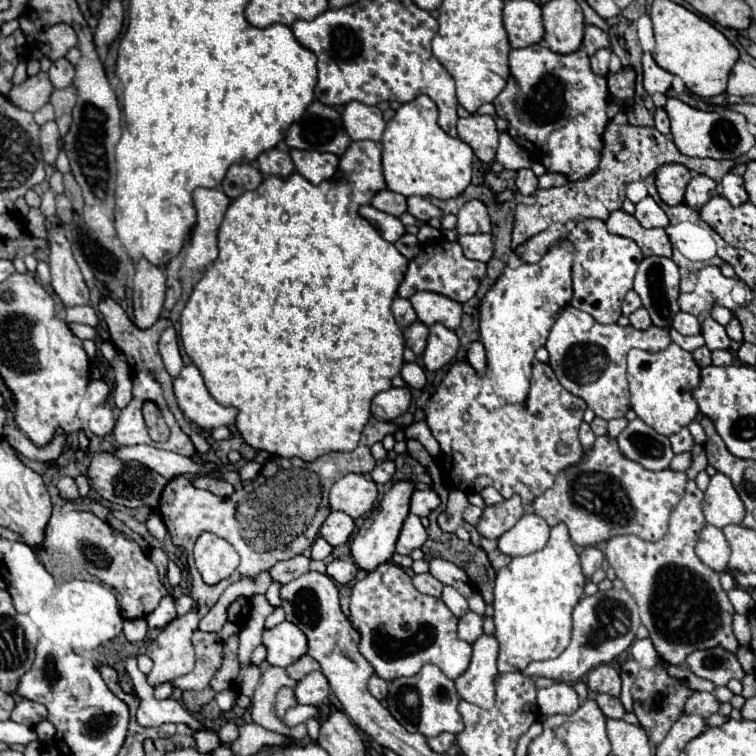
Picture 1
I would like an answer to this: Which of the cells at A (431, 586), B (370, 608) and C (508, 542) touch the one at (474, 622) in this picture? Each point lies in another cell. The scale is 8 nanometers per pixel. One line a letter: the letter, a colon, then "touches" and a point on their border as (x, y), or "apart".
A: apart
B: touches (459, 637)
C: apart

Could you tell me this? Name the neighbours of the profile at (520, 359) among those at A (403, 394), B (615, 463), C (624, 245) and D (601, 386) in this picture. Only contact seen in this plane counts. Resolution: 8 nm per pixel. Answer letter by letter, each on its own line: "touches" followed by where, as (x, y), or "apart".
A: apart
B: apart
C: touches (571, 267)
D: touches (554, 322)

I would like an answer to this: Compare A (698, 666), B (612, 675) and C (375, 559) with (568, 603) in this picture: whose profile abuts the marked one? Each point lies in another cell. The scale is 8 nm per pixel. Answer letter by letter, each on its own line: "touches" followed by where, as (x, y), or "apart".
A: apart
B: apart
C: apart

